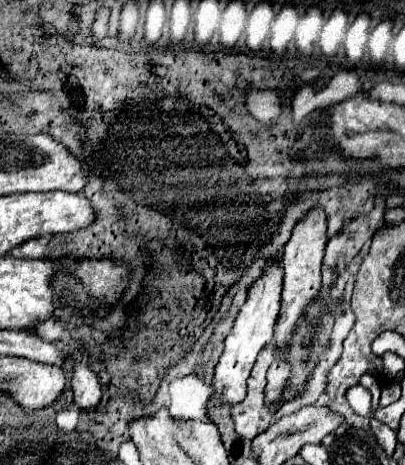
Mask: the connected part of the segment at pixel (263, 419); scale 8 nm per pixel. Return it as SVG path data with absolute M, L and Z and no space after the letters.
M265 348L261 350L261 356L257 358L257 364L251 370L251 376L247 380L247 396L241 404L235 404L231 408L231 416L235 422L235 430L243 438L255 438L257 434L265 432L269 428L271 416L269 408L263 404L263 390L265 390L265 372L273 364L273 350Z

